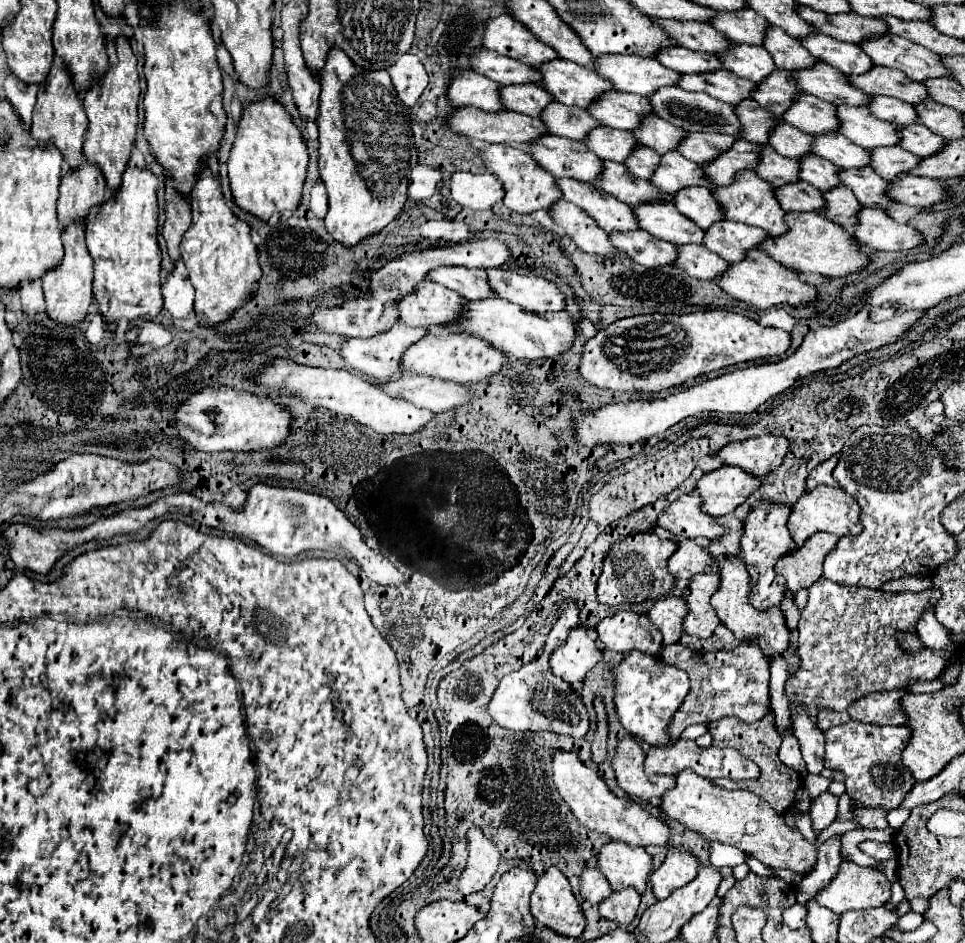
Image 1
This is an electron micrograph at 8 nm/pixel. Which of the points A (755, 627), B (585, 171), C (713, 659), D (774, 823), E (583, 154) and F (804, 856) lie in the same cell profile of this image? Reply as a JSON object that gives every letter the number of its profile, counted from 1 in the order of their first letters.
{"A":1,"B":2,"C":3,"D":4,"E":2,"F":4}

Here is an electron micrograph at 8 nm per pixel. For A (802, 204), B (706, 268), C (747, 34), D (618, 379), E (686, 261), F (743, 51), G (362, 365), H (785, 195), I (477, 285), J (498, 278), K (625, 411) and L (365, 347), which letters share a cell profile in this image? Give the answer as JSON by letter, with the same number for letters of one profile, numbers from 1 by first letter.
{"A":1,"B":2,"C":3,"D":4,"E":2,"F":5,"G":6,"H":1,"I":7,"J":8,"K":9,"L":6}

